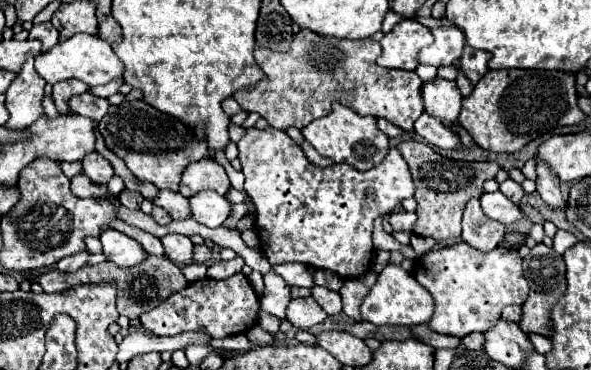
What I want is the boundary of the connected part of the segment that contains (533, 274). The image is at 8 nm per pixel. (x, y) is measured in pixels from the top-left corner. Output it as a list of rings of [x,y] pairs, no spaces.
[[[537,244],[535,248],[531,248],[529,256],[523,260],[523,268],[525,268],[525,278],[529,282],[531,292],[527,302],[523,304],[523,318],[519,326],[523,328],[525,334],[549,336],[549,332],[553,332],[553,328],[549,328],[549,312],[553,310],[553,306],[559,302],[559,298],[565,294],[565,288],[567,288],[565,262],[561,256],[555,256],[553,248],[547,248],[545,244]]]

